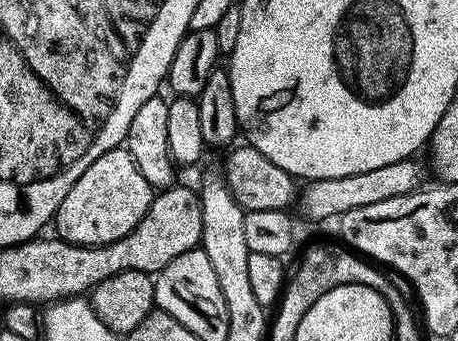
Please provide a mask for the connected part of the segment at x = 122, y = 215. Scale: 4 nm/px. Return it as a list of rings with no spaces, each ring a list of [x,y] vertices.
[[[124,146],[103,153],[71,185],[67,197],[59,205],[55,216],[56,234],[66,243],[80,247],[98,247],[119,241],[139,225],[139,221],[153,204],[154,188],[150,187],[147,177],[139,173],[131,153]]]

